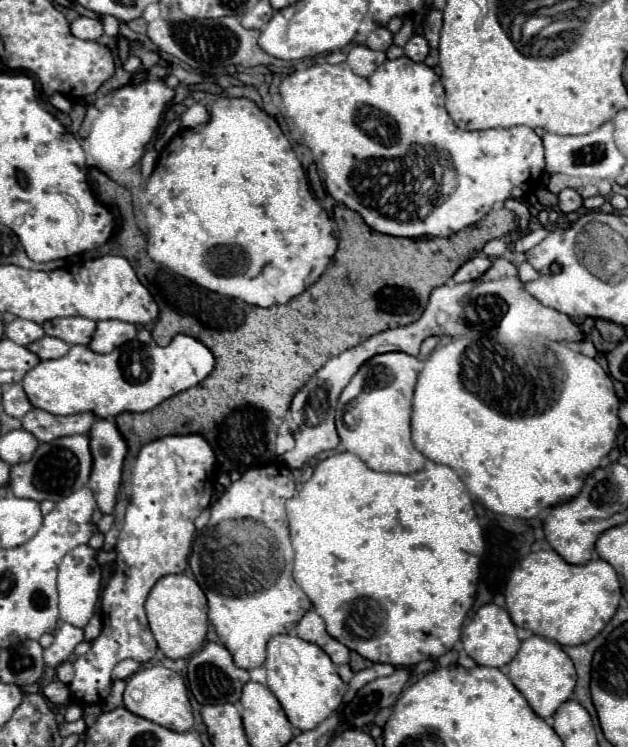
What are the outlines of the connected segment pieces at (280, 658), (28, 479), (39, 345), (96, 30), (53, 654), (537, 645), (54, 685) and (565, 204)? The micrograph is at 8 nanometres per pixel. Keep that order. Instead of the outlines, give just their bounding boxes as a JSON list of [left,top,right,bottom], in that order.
[[265,635,347,731],[11,435,93,501],[29,335,71,359],[69,17,103,41],[45,623,83,667],[509,635,577,719],[43,681,69,705],[559,189,583,213]]

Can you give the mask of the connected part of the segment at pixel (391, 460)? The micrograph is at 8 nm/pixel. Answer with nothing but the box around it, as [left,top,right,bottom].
[335,353,427,473]

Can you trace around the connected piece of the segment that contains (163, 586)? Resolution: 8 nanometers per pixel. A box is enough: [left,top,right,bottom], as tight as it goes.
[145,573,209,659]

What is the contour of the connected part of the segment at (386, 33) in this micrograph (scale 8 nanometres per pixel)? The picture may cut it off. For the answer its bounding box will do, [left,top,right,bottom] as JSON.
[367,25,393,51]

